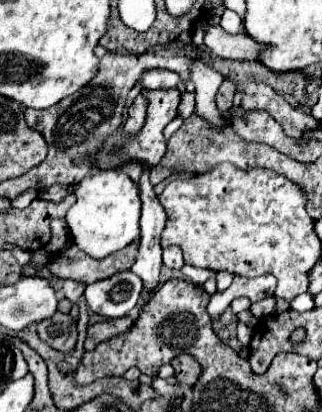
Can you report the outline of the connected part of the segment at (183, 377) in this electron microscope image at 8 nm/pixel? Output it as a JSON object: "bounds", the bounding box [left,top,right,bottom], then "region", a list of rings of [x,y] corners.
{"bounds":[171,354,203,386],"region":[[[181,354],[171,360],[171,366],[175,368],[175,378],[179,384],[195,386],[195,382],[201,378],[203,368],[199,368],[199,362],[191,358],[189,354]]]}

